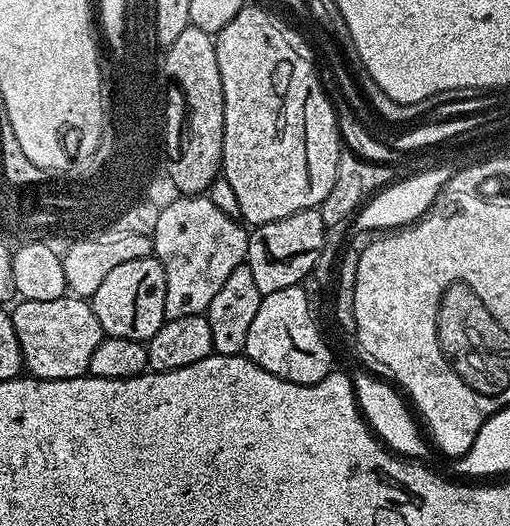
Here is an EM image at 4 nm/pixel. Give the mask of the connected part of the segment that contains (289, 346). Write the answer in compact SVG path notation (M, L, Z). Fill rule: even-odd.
M304 285L279 288L279 292L264 295L247 331L244 357L288 382L310 386L326 378L334 369L333 354L313 314L315 307L309 302Z

